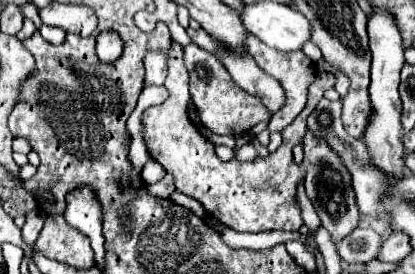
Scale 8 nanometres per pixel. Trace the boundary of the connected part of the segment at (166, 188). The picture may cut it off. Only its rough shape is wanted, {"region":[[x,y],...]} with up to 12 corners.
{"region":[[172,174],[153,185],[146,185],[150,195],[169,199],[175,190]]}

